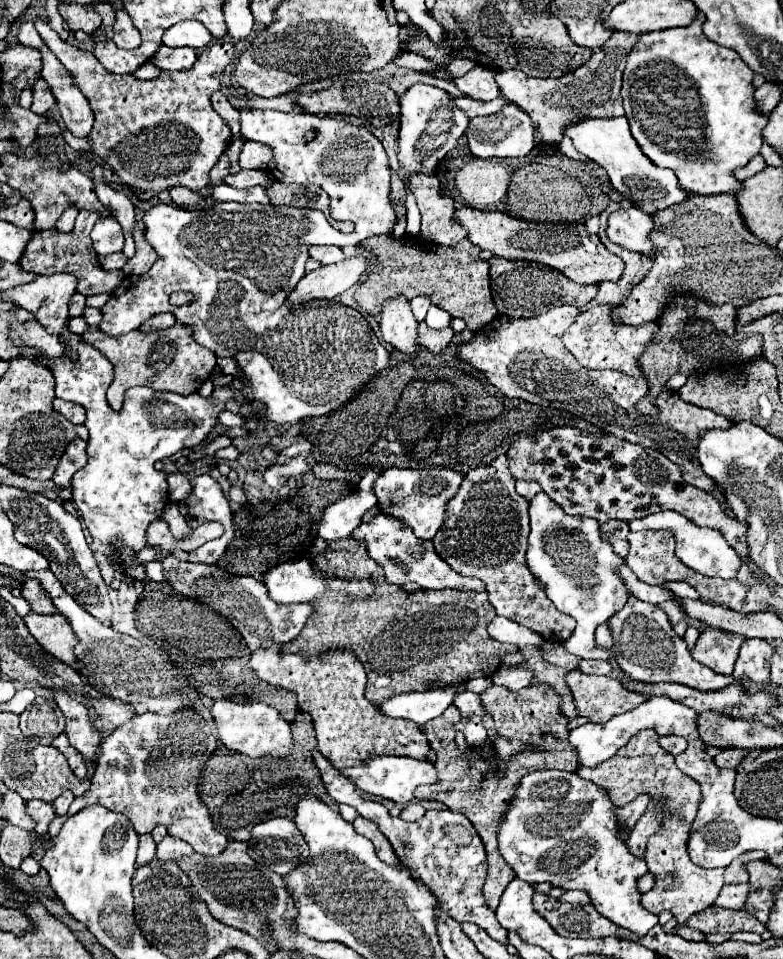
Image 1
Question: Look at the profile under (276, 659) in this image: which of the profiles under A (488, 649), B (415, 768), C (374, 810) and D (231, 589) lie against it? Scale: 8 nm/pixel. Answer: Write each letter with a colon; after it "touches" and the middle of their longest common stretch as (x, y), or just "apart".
A: touches (335, 648)
B: touches (386, 756)
C: touches (328, 759)
D: touches (268, 645)

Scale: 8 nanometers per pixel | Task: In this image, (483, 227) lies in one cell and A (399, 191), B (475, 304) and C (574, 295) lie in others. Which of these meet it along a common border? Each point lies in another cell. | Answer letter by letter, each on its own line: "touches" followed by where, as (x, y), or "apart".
A: apart
B: touches (474, 244)
C: touches (546, 265)

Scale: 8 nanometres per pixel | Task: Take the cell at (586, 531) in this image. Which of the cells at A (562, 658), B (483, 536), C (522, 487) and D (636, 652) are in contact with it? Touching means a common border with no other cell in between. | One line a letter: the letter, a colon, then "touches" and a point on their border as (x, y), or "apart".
A: touches (571, 652)
B: touches (538, 580)
C: touches (534, 495)
D: touches (620, 609)

